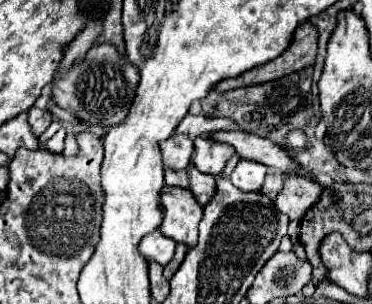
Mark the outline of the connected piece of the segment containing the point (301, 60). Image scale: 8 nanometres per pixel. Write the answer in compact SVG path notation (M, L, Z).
M301 23L295 31L293 41L277 59L273 59L265 65L259 65L251 71L245 71L239 77L225 79L225 81L217 83L215 89L231 91L231 89L239 89L239 87L249 87L249 85L281 79L289 73L295 73L295 71L301 71L301 69L313 65L315 55L317 55L317 29L311 23Z

